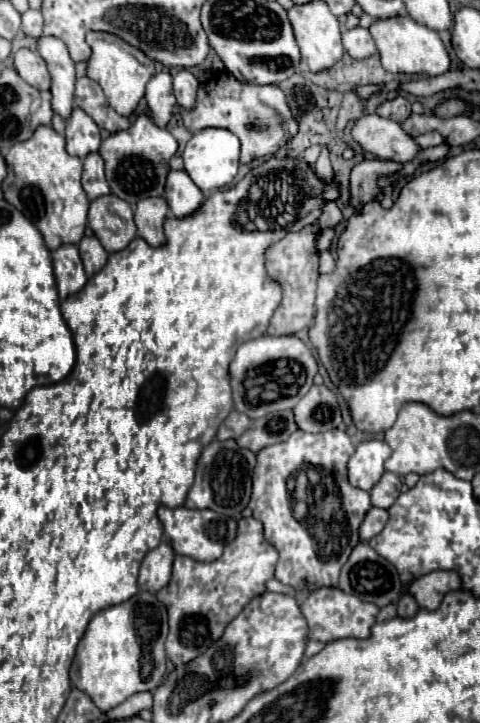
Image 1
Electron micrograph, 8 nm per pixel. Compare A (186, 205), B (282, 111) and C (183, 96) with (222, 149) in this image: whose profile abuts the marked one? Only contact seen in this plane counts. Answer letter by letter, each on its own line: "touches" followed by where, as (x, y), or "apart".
A: touches (194, 182)
B: touches (228, 130)
C: apart

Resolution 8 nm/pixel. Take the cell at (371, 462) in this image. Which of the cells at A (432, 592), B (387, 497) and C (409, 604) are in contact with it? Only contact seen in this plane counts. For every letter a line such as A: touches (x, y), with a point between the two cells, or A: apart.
A: apart
B: touches (378, 480)
C: apart

